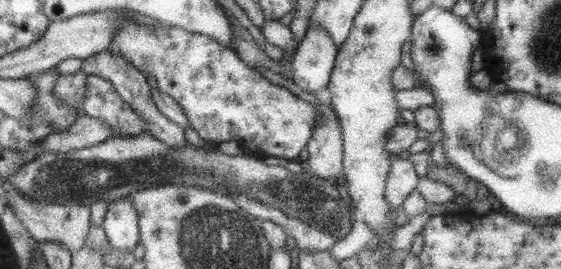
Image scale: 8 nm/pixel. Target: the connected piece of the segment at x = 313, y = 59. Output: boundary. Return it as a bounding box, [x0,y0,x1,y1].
[292,28,337,93]

